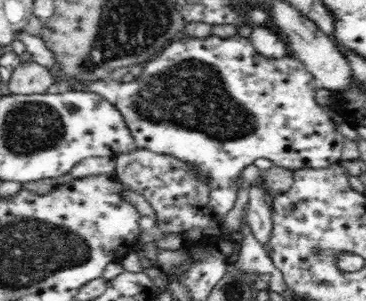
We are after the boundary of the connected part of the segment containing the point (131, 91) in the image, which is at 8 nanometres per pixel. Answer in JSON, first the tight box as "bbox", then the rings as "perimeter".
{"bbox":[17,31,344,218],"perimeter":[[[20,31],[17,39],[26,44],[26,50],[33,56],[32,60],[48,68],[72,89],[98,94],[120,111],[137,147],[156,154],[170,155],[186,163],[194,177],[208,187],[209,208],[219,218],[225,218],[234,208],[242,171],[258,159],[271,160],[274,165],[291,171],[328,168],[340,161],[344,137],[330,119],[334,110],[316,103],[317,84],[314,77],[290,52],[282,58],[266,58],[259,54],[248,37],[240,34],[230,38],[220,38],[214,34],[206,38],[192,38],[182,33],[165,46],[154,60],[146,61],[141,75],[131,82],[110,78],[77,80],[61,76],[55,54],[39,35],[32,36],[26,31]]]}

